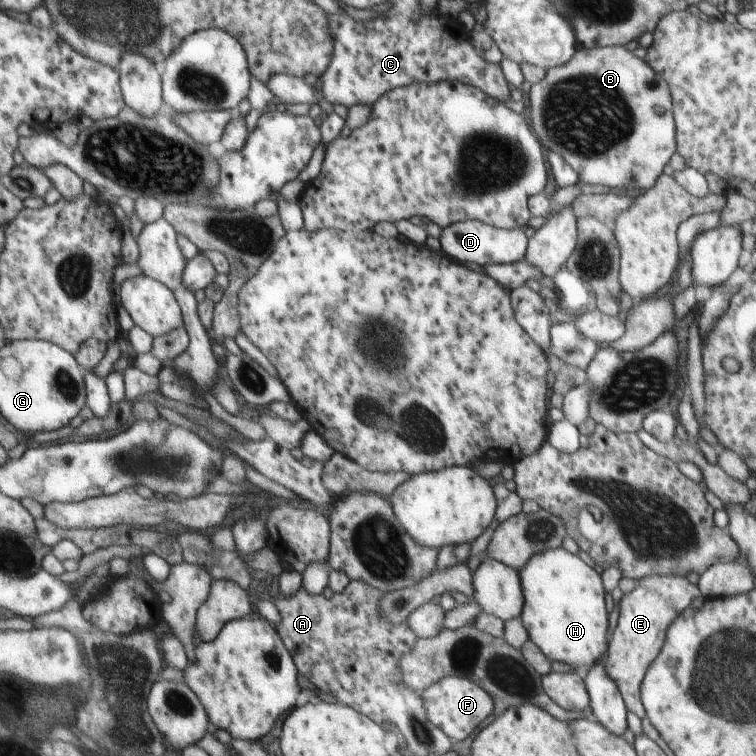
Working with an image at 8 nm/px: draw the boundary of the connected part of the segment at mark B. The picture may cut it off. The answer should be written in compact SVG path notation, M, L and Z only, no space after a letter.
M580 46L572 55L572 58L565 65L557 66L546 70L544 78L538 83L532 83L530 88L530 112L532 120L532 128L536 132L536 138L546 146L549 151L560 154L578 175L578 182L582 184L602 184L610 188L639 188L640 190L649 189L654 186L658 177L664 172L664 166L670 162L672 154L677 151L675 139L675 120L673 117L673 106L671 94L668 92L668 86L664 79L648 66L644 60L636 57L632 51L626 47L594 47L587 49Z

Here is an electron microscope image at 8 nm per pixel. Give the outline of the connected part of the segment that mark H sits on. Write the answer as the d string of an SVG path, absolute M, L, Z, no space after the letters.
M562 546L533 554L518 572L524 597L520 619L529 634L529 639L545 654L547 660L570 664L575 671L580 672L603 660L609 641L606 639L608 634L608 612L604 603L606 590L601 574L598 574L594 567L588 566L579 555L568 552Z

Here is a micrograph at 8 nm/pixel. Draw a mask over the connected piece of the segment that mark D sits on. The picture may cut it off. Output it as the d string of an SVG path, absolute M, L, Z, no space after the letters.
M468 219L464 222L457 222L442 229L439 241L441 242L441 251L448 257L452 258L458 263L472 263L479 267L486 267L493 264L512 264L524 260L527 251L527 244L529 239L526 237L525 228L518 227L517 229L501 229L485 222Z

